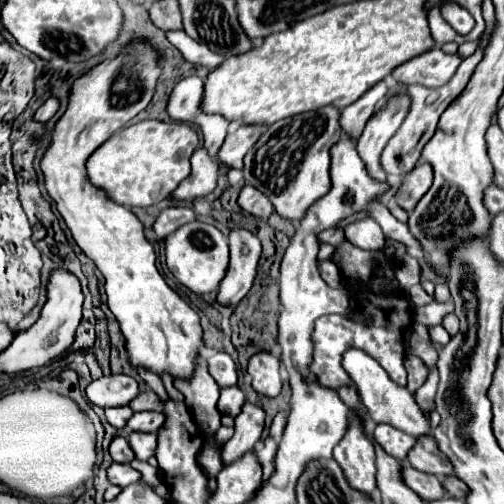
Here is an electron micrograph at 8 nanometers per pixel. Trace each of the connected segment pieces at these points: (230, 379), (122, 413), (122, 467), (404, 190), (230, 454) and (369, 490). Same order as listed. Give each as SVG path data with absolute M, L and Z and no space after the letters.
M215 352L213 356L209 356L207 368L209 368L209 374L215 378L215 382L219 384L219 388L237 384L237 368L227 352Z
M129 406L125 408L107 408L105 410L105 416L107 416L107 422L115 428L125 428L127 420L133 416L133 410Z
M113 462L107 468L107 478L109 478L111 484L117 484L117 486L125 488L125 486L129 486L133 482L139 482L141 474L135 468L131 468L129 464L117 464L117 462Z
M419 164L417 168L413 168L413 172L409 172L401 184L401 188L397 190L395 202L405 210L411 212L417 202L423 198L423 194L431 188L433 182L433 170L429 164Z
M245 402L241 414L235 418L235 434L223 446L223 452L221 452L223 464L229 464L233 460L237 460L239 456L243 456L245 452L253 450L255 442L259 440L259 436L263 432L263 422L265 422L263 408L259 408L251 402Z
M353 416L345 438L335 446L333 458L345 470L345 478L351 488L373 496L375 492L375 450L373 444L365 438L365 428L359 418Z

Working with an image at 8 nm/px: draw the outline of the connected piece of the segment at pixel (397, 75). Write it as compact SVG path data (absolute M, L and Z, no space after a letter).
M433 48L427 54L417 56L415 60L409 60L399 66L391 76L409 86L409 84L423 84L423 86L443 86L457 66L461 64L459 54L445 54L441 48Z

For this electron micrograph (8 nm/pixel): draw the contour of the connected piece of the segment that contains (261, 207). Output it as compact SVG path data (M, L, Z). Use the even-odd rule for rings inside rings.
M245 184L241 188L241 194L239 194L239 206L253 214L253 216L259 216L259 218L269 218L269 214L273 212L273 204L269 204L269 198L259 192L257 188Z

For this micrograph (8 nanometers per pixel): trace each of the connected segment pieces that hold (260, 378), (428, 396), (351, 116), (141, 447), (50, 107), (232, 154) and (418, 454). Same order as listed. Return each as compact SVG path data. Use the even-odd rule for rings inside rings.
M259 352L249 360L247 372L251 374L253 390L261 396L275 398L281 392L281 376L279 376L279 360L269 352Z
M433 367L429 370L429 378L427 382L417 390L415 394L415 402L421 406L421 410L427 414L431 404L433 404L433 398L435 398L435 390L437 390L437 382L439 382L439 376L437 376L437 368Z
M379 82L369 92L365 92L365 96L361 96L357 102L347 106L339 118L343 132L347 136L353 136L353 140L359 140L365 128L365 122L371 118L371 114L375 112L375 106L379 104L381 98L385 98L385 94L387 94L387 84Z
M131 432L129 434L129 444L131 444L133 452L135 452L135 458L147 462L151 456L155 456L155 450L157 450L157 434Z
M51 96L37 112L35 112L35 120L39 120L39 122L47 122L51 116L55 116L55 112L59 110L59 98L55 98L55 96Z
M245 124L239 130L227 134L227 138L219 150L221 162L225 162L231 168L241 170L243 168L243 156L253 148L257 138L261 138L263 130L267 130L267 126L263 126L263 124L261 126Z
M423 436L417 440L417 444L409 450L407 462L425 474L433 474L433 476L441 476L441 478L453 474L453 466L439 452L439 448L431 436Z

